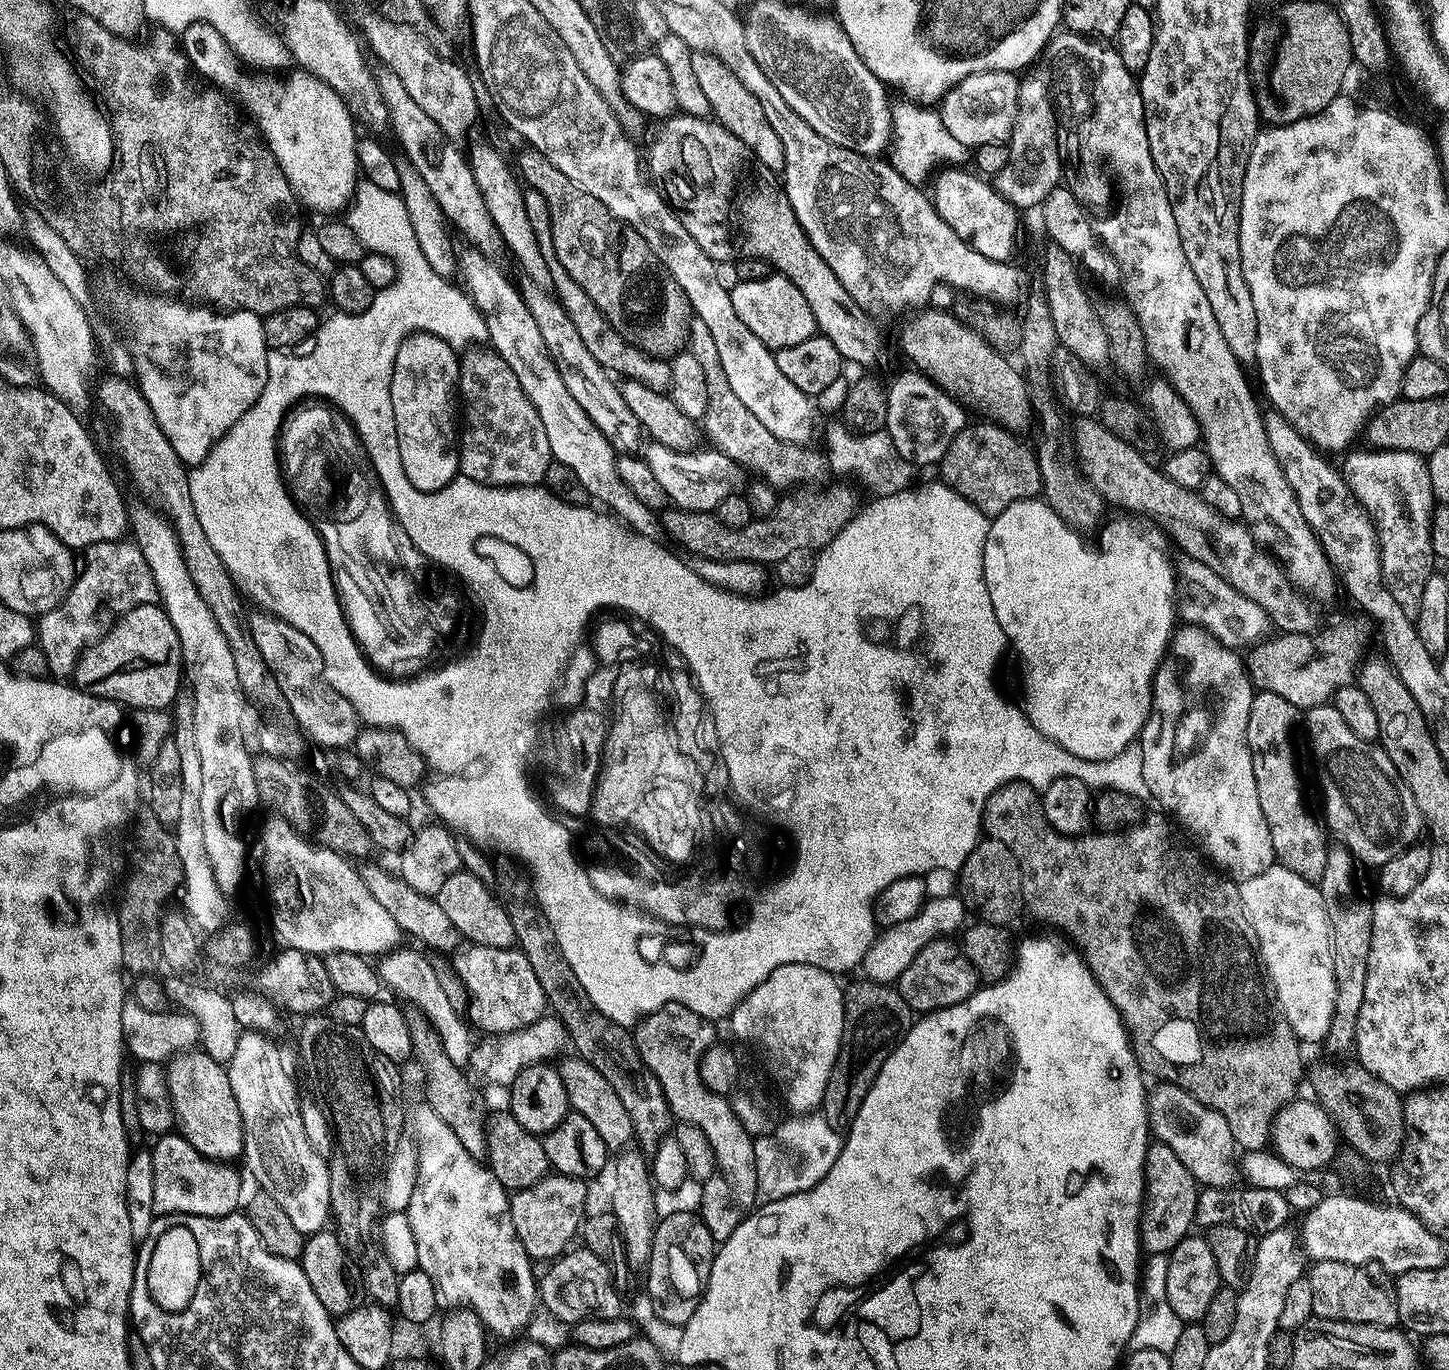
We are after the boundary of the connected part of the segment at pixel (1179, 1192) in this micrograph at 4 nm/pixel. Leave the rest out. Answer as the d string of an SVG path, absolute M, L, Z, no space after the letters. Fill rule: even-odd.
M1149 1143L1144 1167L1144 1213L1140 1215L1140 1243L1145 1253L1162 1256L1174 1250L1193 1231L1200 1188L1182 1166L1178 1154L1170 1146Z

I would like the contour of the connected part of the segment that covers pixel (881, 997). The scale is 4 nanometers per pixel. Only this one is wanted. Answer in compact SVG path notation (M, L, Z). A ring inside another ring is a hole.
M861 978L844 988L844 1029L842 1030L841 1052L830 1070L830 1082L826 1082L826 1094L822 1115L838 1133L851 1128L852 1119L858 1114L870 1086L882 1070L888 1054L904 1041L904 1033L914 1023L912 1008L900 993L899 987L880 984L878 981ZM848 1052L876 1052L860 1069L852 1069L852 1056Z

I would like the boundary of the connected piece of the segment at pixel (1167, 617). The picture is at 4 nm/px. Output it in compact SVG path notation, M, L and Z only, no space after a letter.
M1043 499L1016 501L997 516L991 517L984 547L986 590L990 590L994 614L998 614L998 626L1002 626L1011 651L1016 651L1016 656L1020 659L1020 692L1024 695L1024 715L1046 739L1053 740L1055 744L1062 746L1062 750L1083 760L1110 760L1137 743L1144 724L1153 715L1152 681L1156 679L1156 671L1170 651L1174 629L1177 627L1176 616L1178 620L1176 576L1172 573L1172 564L1168 561L1167 554L1132 520L1112 520L1106 524L1099 529L1100 545L1095 548L1094 545L1087 544L1079 536L1081 533L1063 520Z

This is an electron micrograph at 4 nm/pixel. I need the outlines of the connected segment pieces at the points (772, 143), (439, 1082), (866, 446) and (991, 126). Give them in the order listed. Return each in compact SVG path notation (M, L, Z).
M696 50L692 52L692 66L694 75L701 86L702 92L706 94L706 99L711 108L711 115L717 124L720 124L738 142L746 142L746 146L754 154L754 158L763 168L769 168L774 174L784 171L784 151L782 142L778 139L778 134L774 134L774 126L766 122L766 114L762 110L762 102L742 86L742 81L735 76L730 66L722 62L713 52Z
M418 1022L412 1024L412 1054L415 1063L420 1063L424 1067L424 1096L427 1107L434 1110L434 1114L438 1114L438 1118L442 1118L442 1122L446 1122L446 1126L450 1126L450 1130L454 1130L455 1137L458 1142L462 1142L463 1149L466 1154L470 1154L473 1159L483 1161L488 1155L488 1143L486 1142L486 1111L484 1112L484 1104L480 1101L480 1096L474 1089L468 1088L469 1079L463 1076L461 1067L454 1062L450 1062L450 1058L446 1058L446 1050L442 1050L442 1044L438 1038L438 1034L433 1031L432 1025L427 1022Z
M838 422L826 428L826 462L829 469L840 474L866 474L872 480L876 489L883 495L903 492L912 483L912 476L916 472L915 465L902 458L893 444L887 429L876 432L859 433L848 424Z
M979 72L948 89L938 104L938 113L946 130L974 150L983 144L1003 144L1011 134L1016 110L1018 80L1011 72Z

